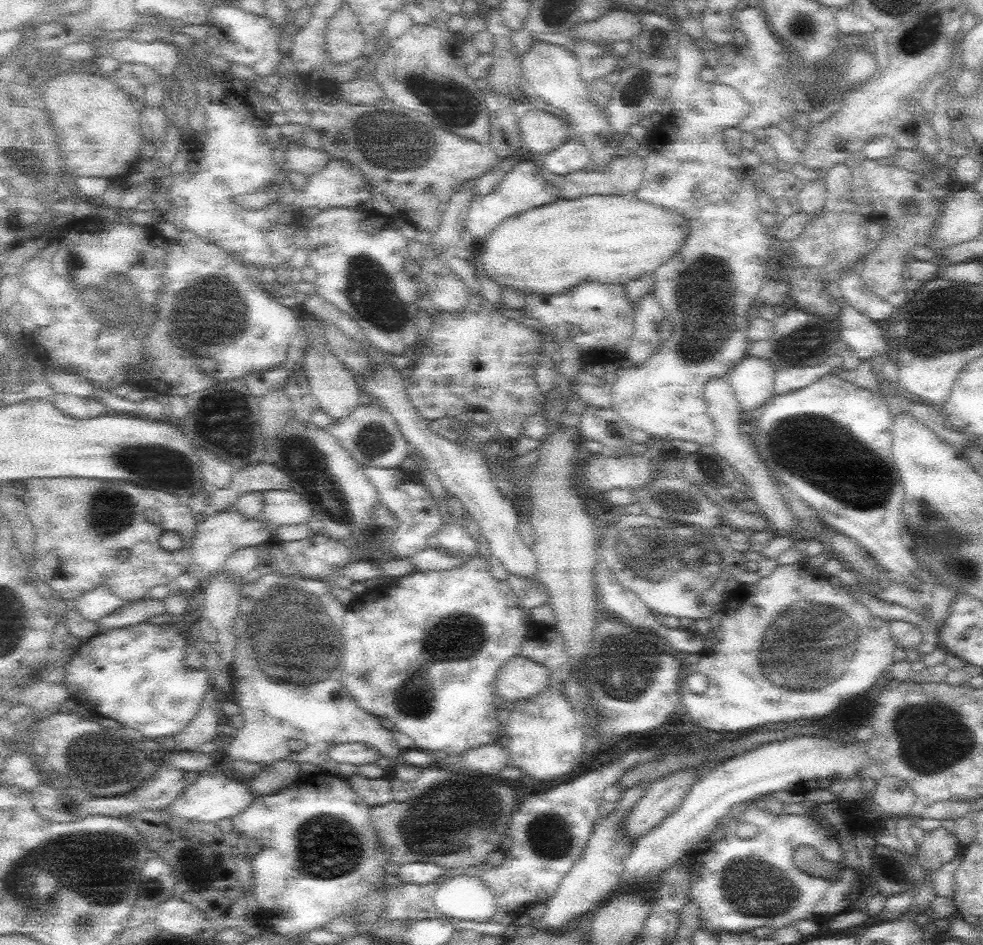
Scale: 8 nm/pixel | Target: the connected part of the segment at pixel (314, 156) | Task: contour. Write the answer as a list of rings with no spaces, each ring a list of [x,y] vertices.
[[[293,138],[290,139],[285,156],[286,166],[289,167],[291,174],[301,172],[309,180],[312,175],[324,170],[332,159],[331,154],[324,149],[314,149],[305,144],[298,144]]]

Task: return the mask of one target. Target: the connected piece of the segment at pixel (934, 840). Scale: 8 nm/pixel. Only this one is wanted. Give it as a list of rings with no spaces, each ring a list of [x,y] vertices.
[[[940,827],[926,833],[922,844],[919,844],[915,857],[922,869],[932,872],[942,864],[948,864],[963,850],[956,832],[947,827]]]

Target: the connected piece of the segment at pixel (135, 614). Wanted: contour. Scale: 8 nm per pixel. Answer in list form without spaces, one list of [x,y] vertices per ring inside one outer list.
[[[148,597],[134,602],[124,601],[118,610],[98,619],[98,630],[104,632],[125,626],[134,626],[164,613],[166,613],[164,599]]]

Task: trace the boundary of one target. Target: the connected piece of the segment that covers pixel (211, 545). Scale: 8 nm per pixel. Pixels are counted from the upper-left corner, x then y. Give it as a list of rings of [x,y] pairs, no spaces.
[[[228,508],[206,518],[199,518],[193,540],[193,556],[186,572],[204,584],[220,573],[222,566],[236,550],[248,546],[269,545],[274,539],[274,528],[263,518],[248,518],[240,510]]]

